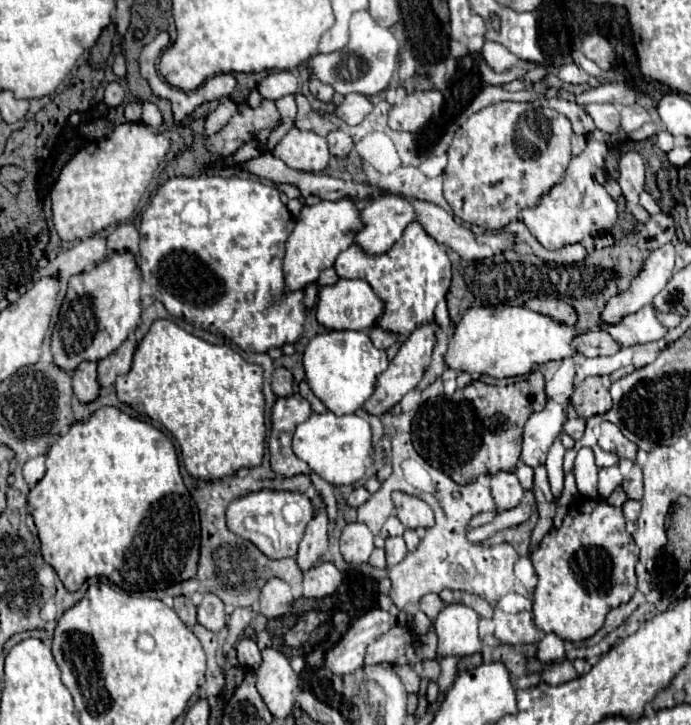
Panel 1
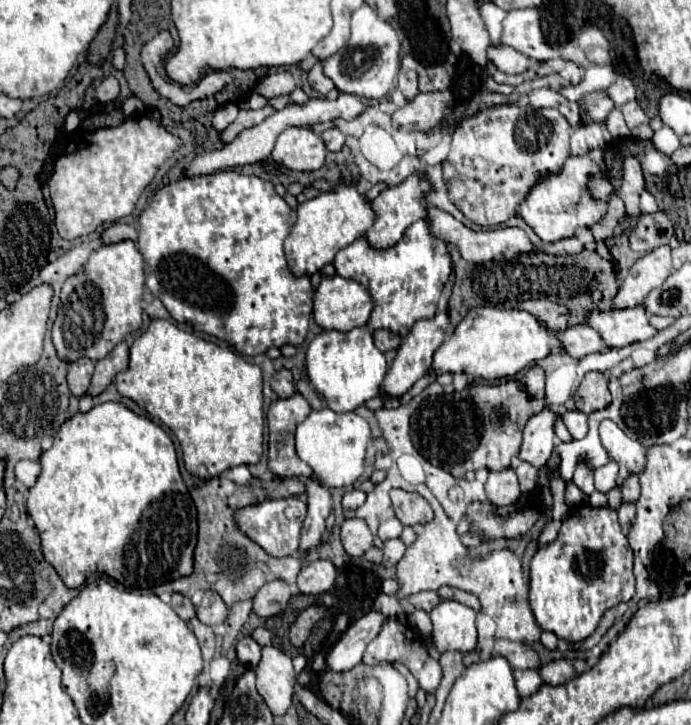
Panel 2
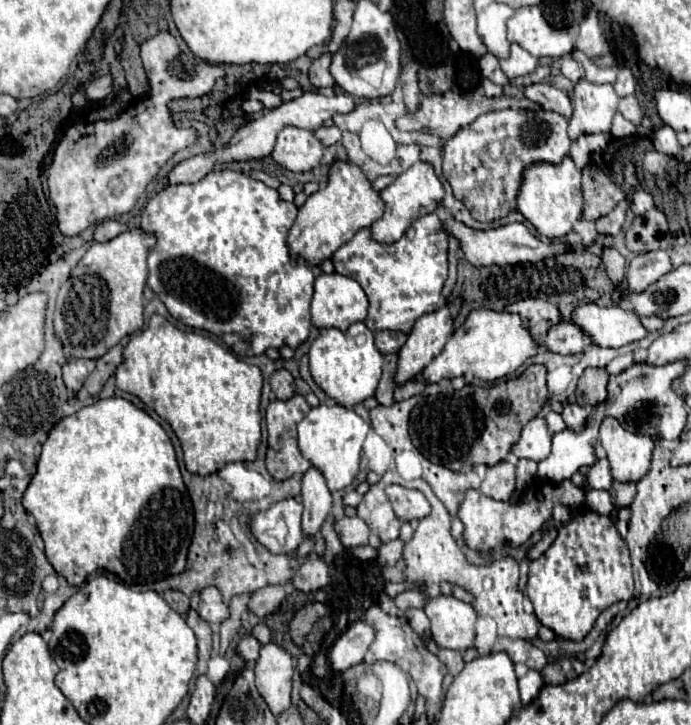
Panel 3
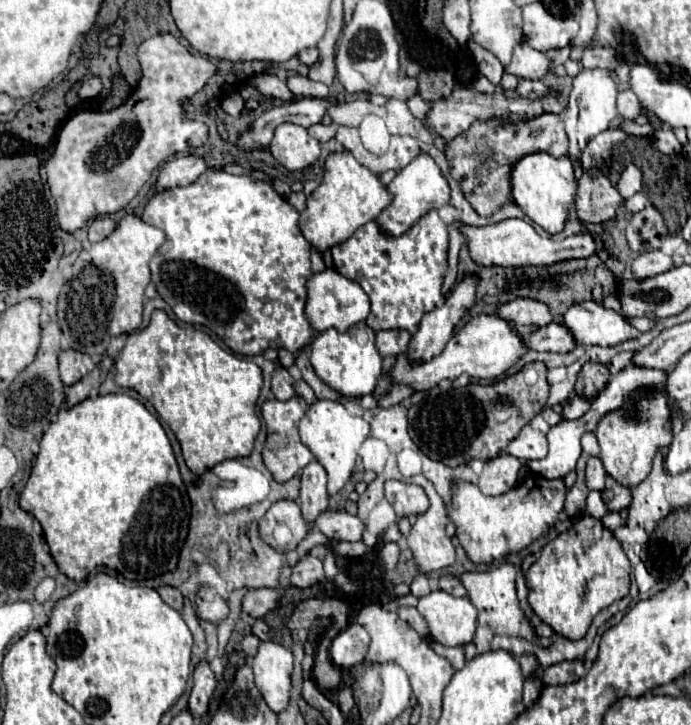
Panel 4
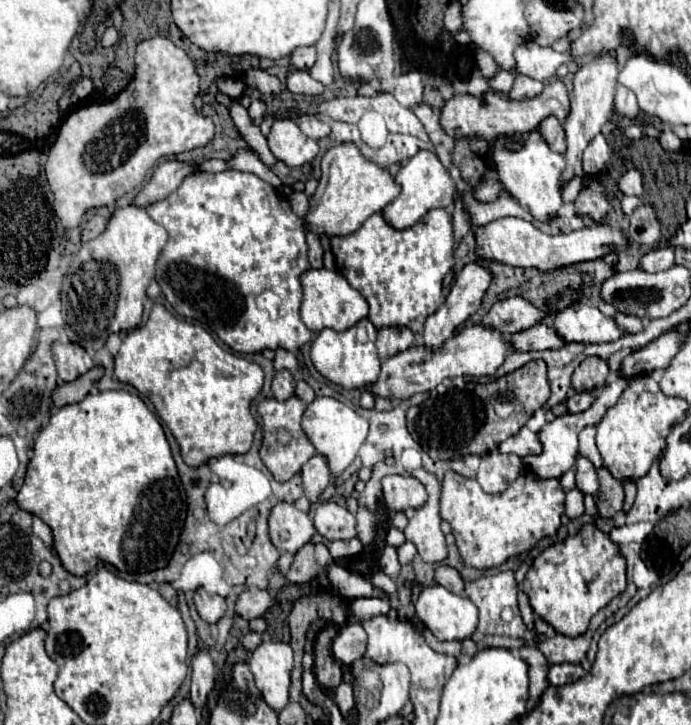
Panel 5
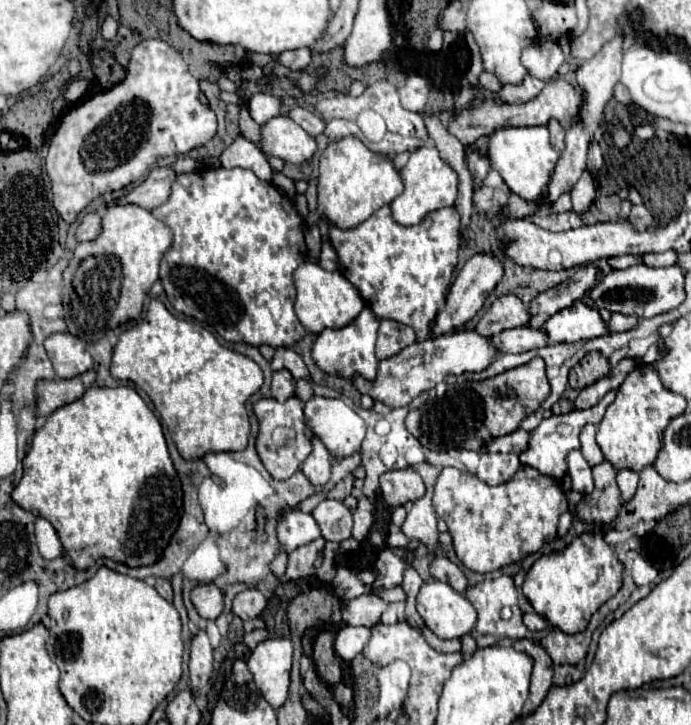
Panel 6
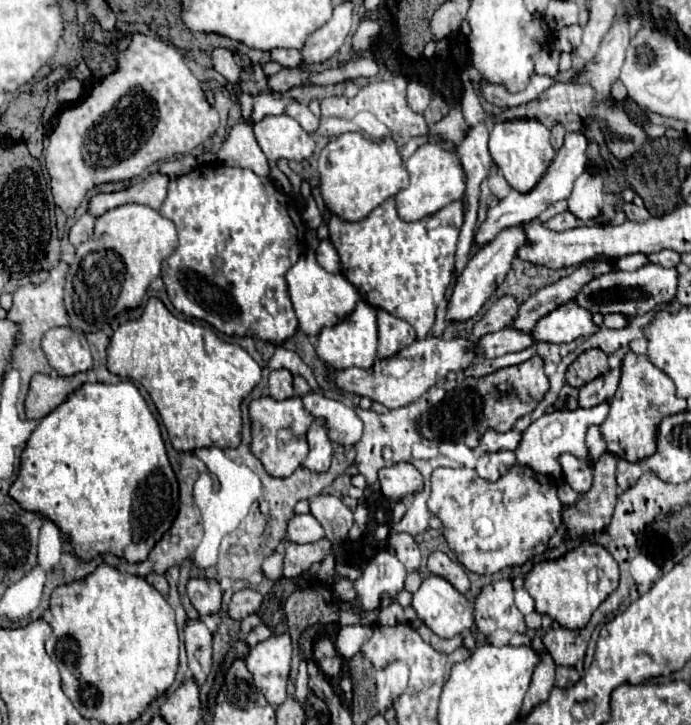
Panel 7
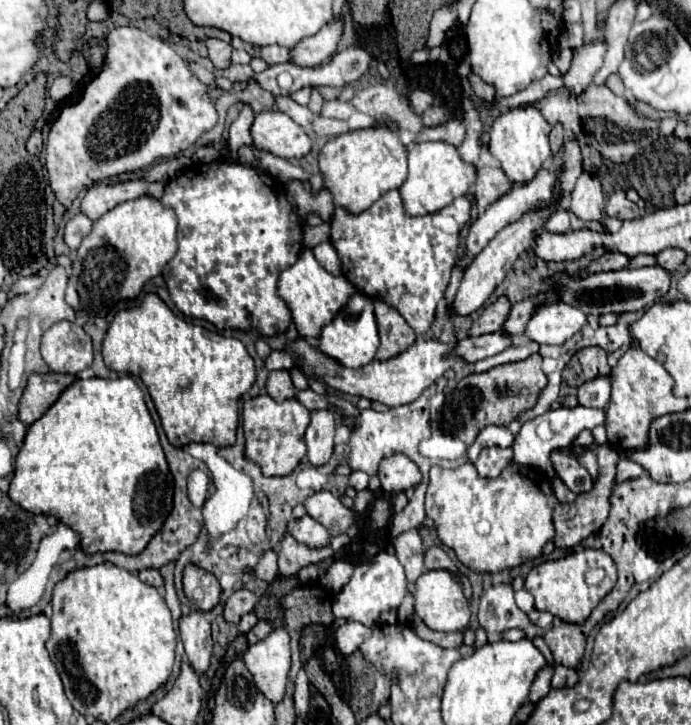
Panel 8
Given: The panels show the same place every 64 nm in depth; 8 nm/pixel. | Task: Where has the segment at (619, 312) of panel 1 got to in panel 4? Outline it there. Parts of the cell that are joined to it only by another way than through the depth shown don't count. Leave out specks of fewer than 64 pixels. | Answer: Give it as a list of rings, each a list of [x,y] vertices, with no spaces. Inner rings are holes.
[[[652,250],[644,252],[632,262],[632,278],[642,282],[646,278],[654,278],[662,272],[668,272],[672,268],[672,258],[664,254],[662,250]]]

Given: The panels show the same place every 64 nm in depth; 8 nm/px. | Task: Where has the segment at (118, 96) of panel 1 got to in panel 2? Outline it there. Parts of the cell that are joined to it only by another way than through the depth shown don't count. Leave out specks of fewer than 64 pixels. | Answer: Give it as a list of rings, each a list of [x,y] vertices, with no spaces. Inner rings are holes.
[[[114,76],[104,78],[104,80],[98,84],[98,88],[96,88],[96,98],[98,98],[100,102],[104,102],[104,104],[116,102],[118,96],[120,96],[120,84],[118,84],[118,80],[116,80]]]

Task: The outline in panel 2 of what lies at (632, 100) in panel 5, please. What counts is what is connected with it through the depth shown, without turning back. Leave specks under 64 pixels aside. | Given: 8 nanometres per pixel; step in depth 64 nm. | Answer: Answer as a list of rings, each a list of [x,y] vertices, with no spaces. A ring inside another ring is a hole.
[[[628,102],[628,104],[624,104],[624,106],[622,106],[622,114],[624,114],[624,120],[626,120],[626,124],[628,124],[630,130],[636,128],[636,126],[640,126],[640,124],[644,124],[644,122],[650,122],[650,118],[648,118],[646,112],[638,106],[638,102]]]

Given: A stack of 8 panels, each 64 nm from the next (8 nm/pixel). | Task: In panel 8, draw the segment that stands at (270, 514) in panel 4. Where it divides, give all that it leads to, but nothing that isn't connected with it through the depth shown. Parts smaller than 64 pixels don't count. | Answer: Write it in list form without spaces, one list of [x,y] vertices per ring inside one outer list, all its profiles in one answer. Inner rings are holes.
[[[308,514],[294,520],[290,534],[300,542],[300,544],[308,544],[310,548],[318,548],[318,546],[326,546],[330,542],[330,534],[328,530],[324,530],[324,526],[320,522],[316,522],[314,518],[310,518]]]

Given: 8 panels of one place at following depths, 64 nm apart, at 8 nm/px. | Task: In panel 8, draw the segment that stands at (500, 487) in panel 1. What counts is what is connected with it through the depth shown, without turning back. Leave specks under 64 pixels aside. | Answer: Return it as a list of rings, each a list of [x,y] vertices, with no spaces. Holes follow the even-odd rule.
[[[488,448],[482,450],[474,462],[476,470],[484,478],[496,478],[508,464],[512,464],[512,448]]]

